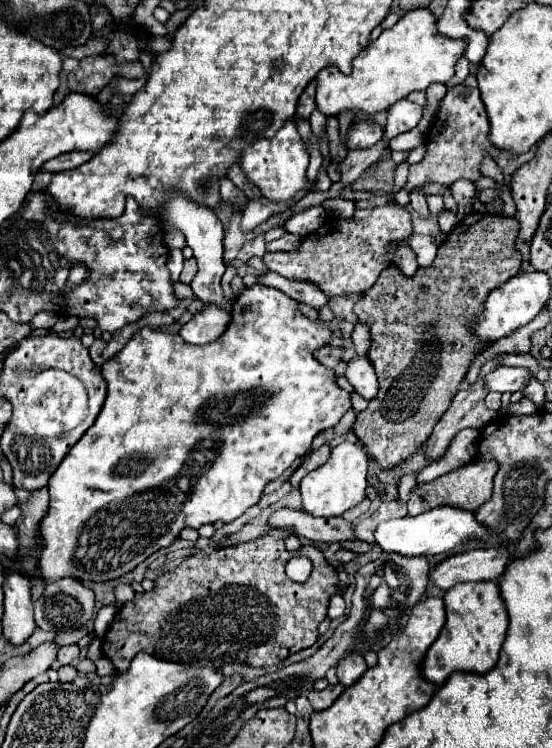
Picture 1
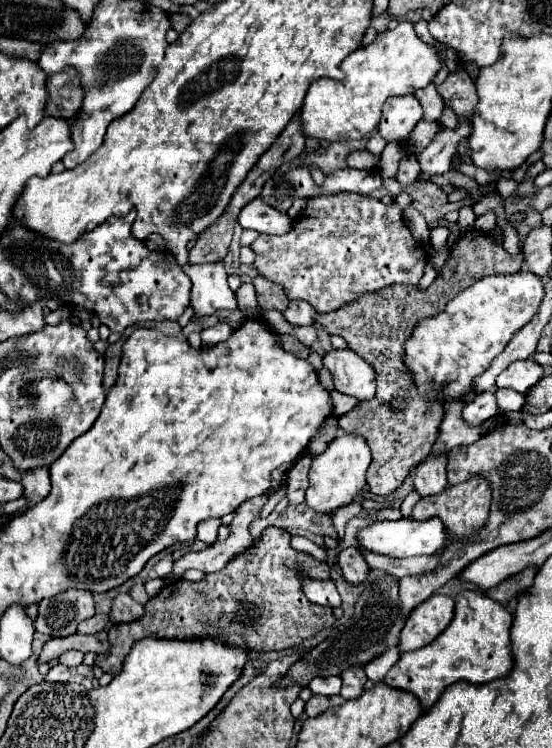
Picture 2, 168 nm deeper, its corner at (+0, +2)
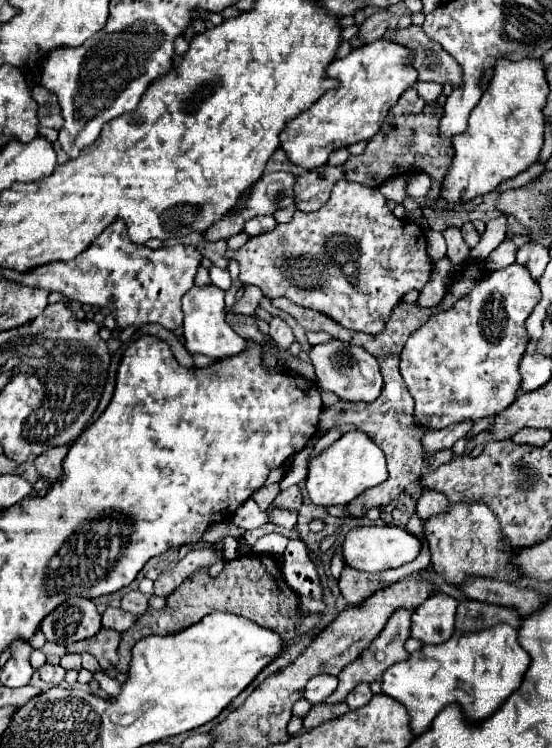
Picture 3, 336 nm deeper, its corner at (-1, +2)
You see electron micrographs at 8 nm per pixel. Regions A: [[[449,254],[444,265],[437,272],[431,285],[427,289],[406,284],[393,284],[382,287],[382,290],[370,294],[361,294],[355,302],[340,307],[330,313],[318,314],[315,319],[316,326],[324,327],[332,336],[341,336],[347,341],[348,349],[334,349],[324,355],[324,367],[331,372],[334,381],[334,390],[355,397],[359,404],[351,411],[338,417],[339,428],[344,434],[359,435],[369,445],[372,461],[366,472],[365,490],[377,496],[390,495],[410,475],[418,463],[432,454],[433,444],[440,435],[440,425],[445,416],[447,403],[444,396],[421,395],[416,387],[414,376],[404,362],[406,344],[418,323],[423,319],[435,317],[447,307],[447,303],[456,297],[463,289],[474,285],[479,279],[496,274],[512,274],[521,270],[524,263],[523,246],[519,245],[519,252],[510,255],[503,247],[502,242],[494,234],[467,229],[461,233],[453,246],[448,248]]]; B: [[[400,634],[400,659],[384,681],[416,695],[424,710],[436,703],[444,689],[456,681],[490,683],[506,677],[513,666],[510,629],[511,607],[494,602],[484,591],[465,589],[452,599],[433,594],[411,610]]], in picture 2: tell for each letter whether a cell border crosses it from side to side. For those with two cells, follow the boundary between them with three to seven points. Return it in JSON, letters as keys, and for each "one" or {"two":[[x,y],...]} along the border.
{"A":{"two":[[349,348],[354,350],[372,368],[375,374],[374,394],[370,398],[359,402]]},"B":{"two":[[454,599],[451,622],[425,646],[415,650],[408,650],[401,654]]}}

